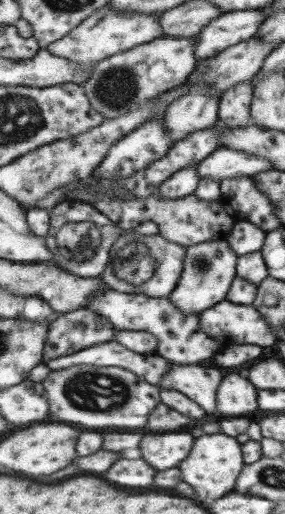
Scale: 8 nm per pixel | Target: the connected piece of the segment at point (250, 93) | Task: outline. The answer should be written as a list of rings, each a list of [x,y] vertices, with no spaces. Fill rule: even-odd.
[[[251,80],[231,87],[220,98],[220,120],[230,128],[247,128],[253,123],[254,85]]]

